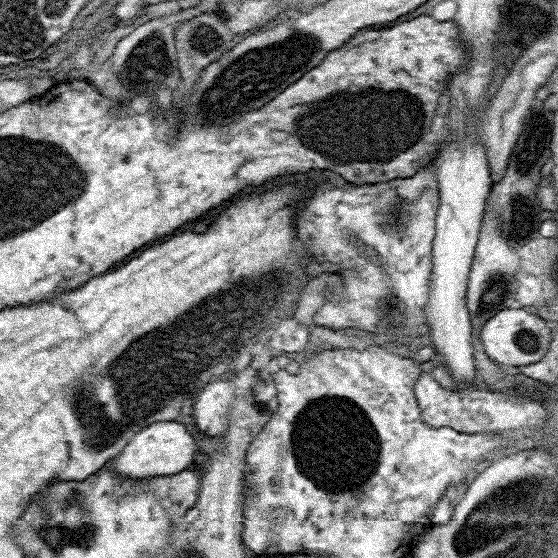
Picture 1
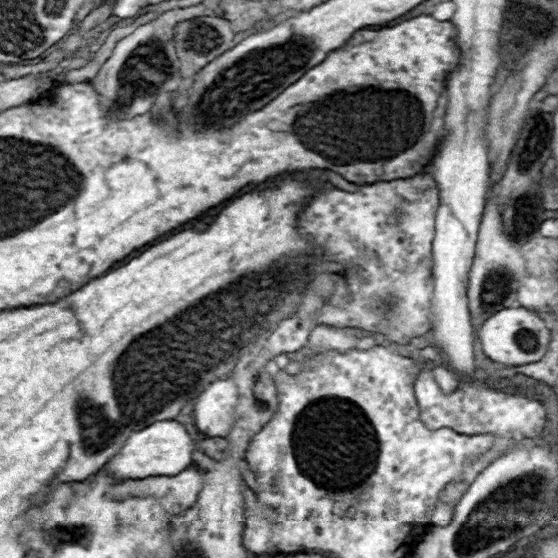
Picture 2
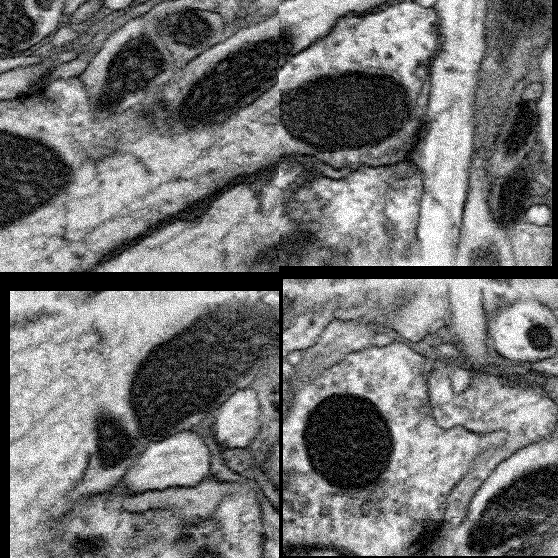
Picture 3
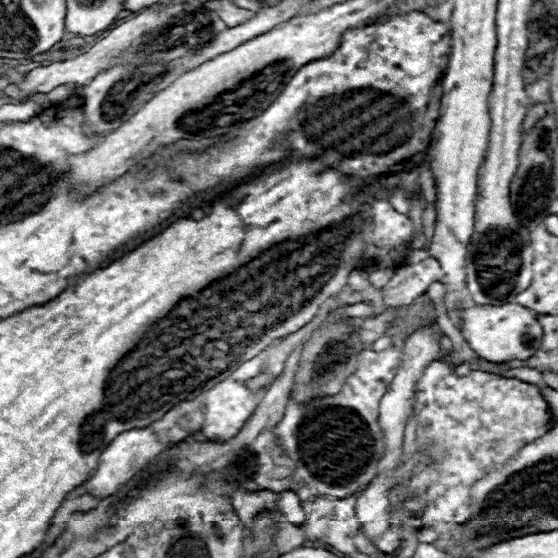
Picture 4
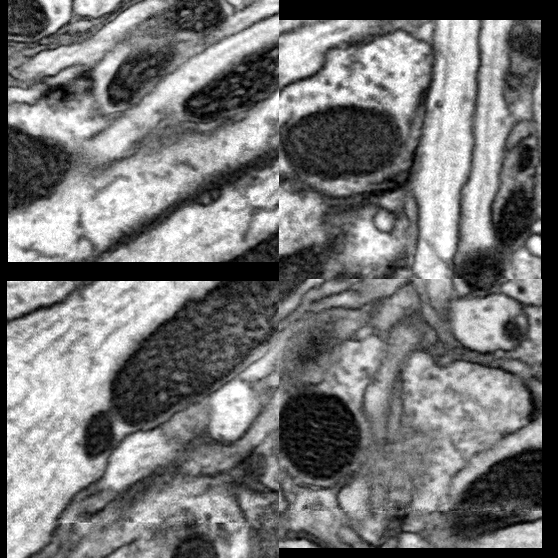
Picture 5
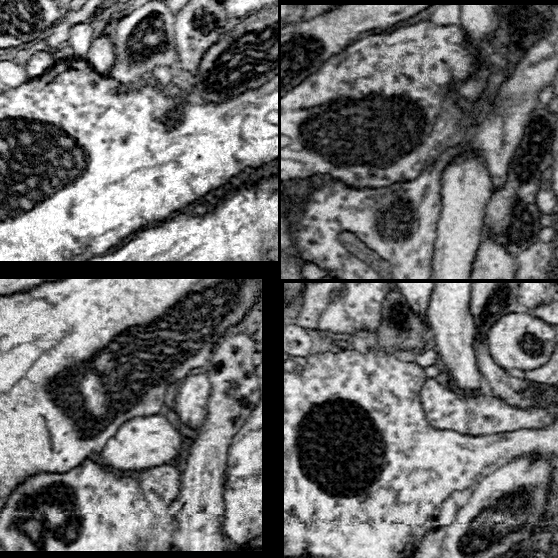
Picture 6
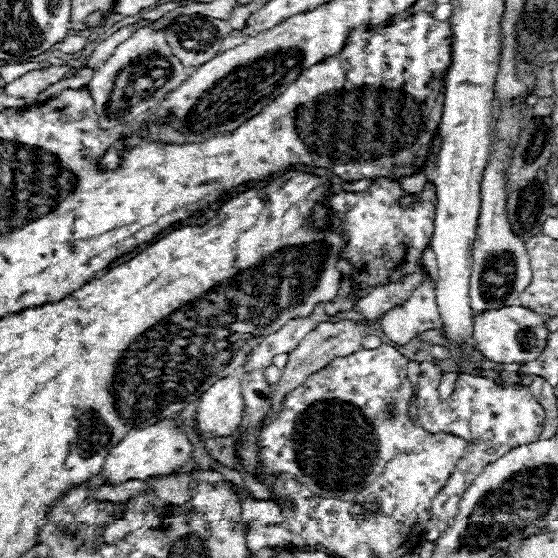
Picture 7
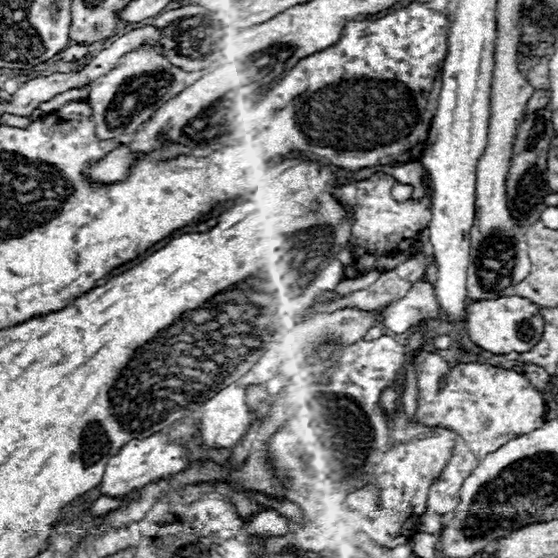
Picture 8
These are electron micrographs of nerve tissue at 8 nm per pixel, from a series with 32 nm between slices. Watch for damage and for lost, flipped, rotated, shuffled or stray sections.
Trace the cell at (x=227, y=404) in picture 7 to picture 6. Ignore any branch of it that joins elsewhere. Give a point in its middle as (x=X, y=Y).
(x=190, y=401)

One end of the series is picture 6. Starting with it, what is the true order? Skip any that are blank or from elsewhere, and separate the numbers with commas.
6, 1, 2, 3, 7, 8, 5, 4

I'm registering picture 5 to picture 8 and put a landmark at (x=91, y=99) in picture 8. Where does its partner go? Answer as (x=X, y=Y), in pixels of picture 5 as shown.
(x=96, y=73)

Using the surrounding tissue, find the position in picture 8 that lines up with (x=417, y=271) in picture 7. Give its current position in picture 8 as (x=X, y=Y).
(x=415, y=262)

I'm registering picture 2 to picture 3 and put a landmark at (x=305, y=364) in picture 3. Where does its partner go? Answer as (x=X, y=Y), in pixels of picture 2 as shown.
(x=292, y=367)

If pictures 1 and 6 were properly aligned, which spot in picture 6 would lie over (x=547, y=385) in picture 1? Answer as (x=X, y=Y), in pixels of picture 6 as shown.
(x=552, y=388)

